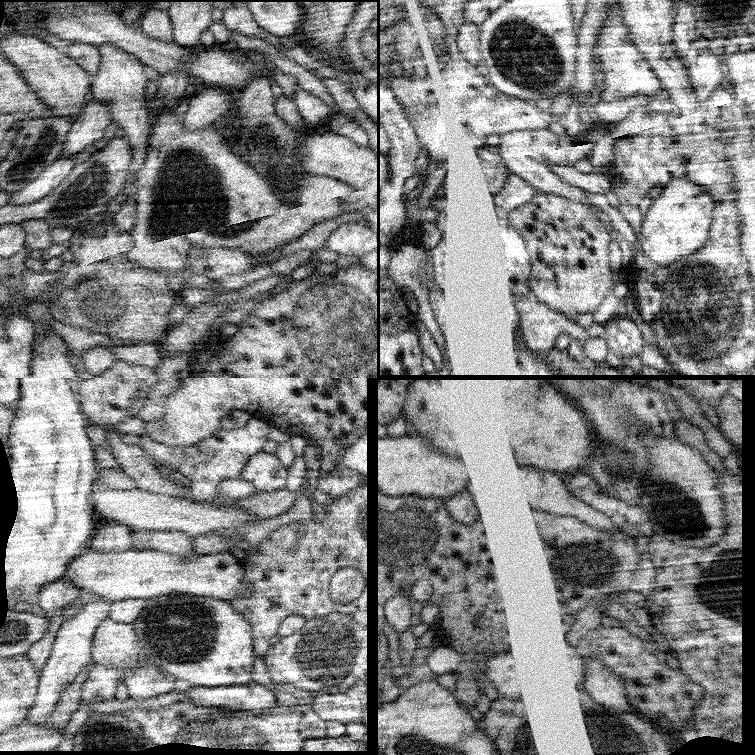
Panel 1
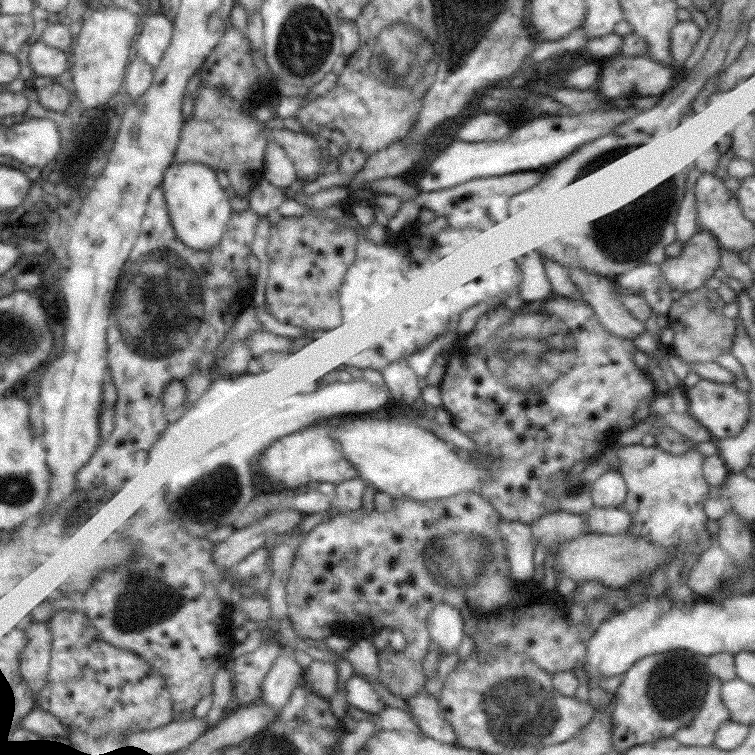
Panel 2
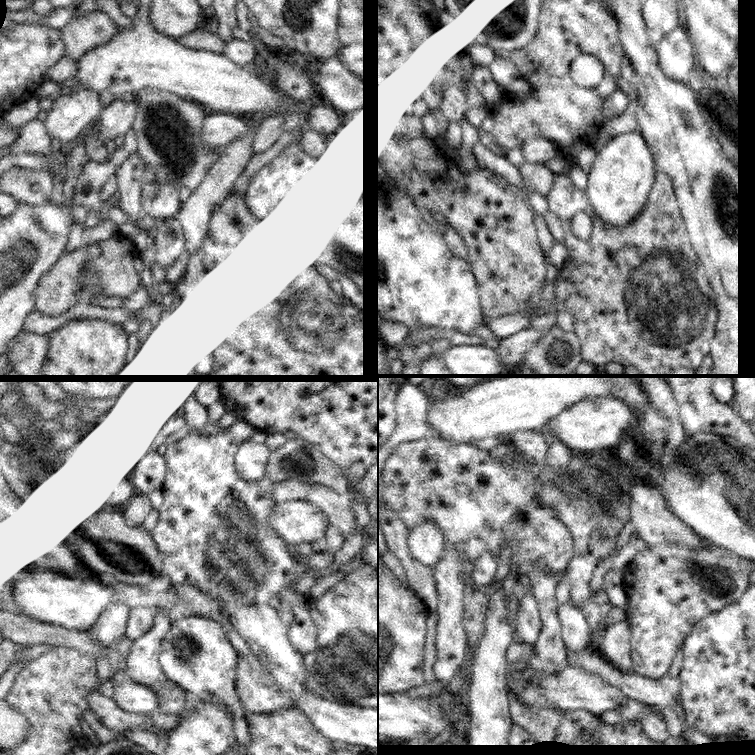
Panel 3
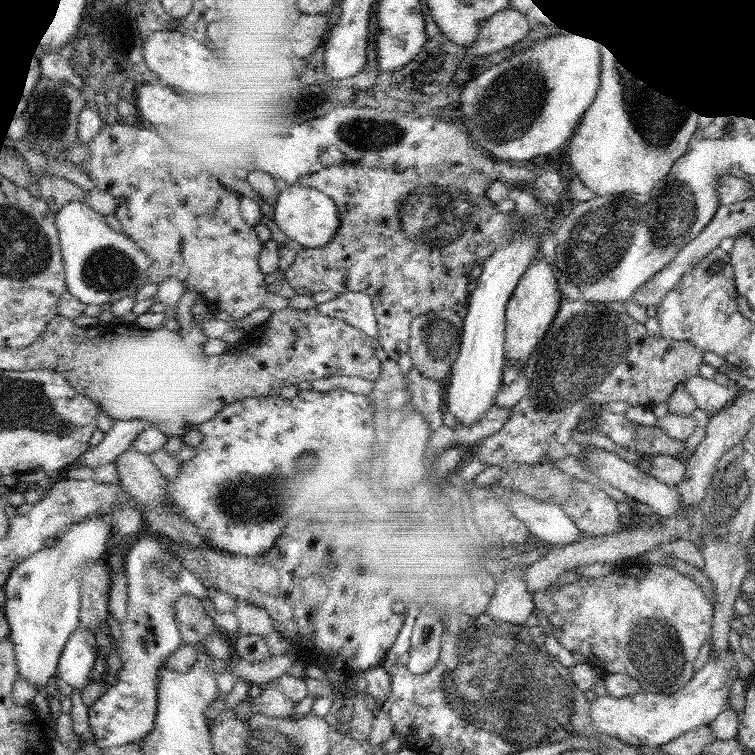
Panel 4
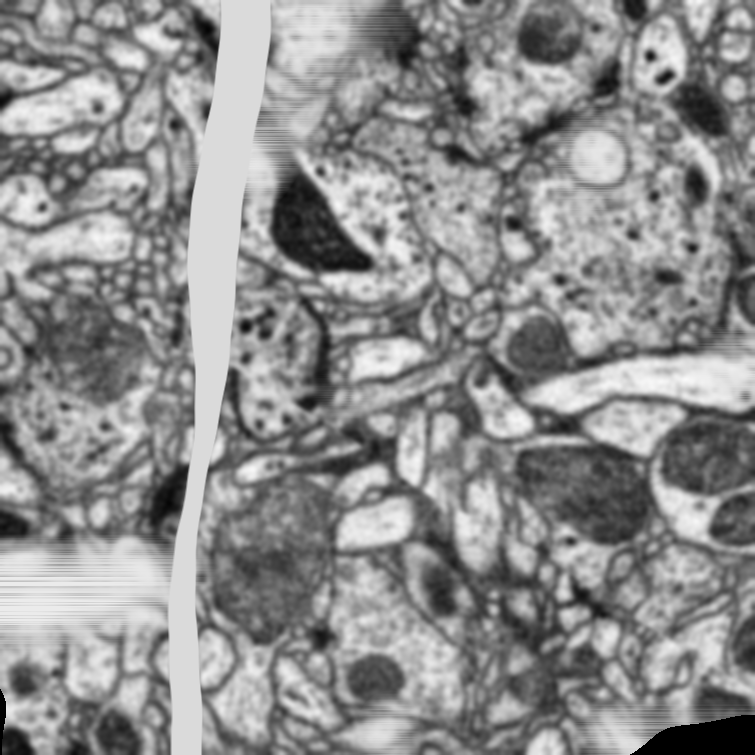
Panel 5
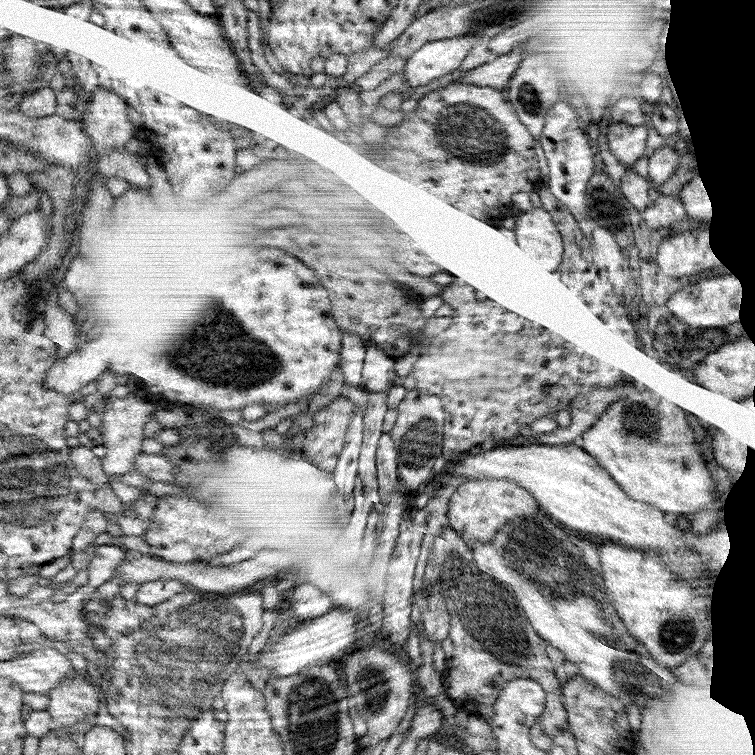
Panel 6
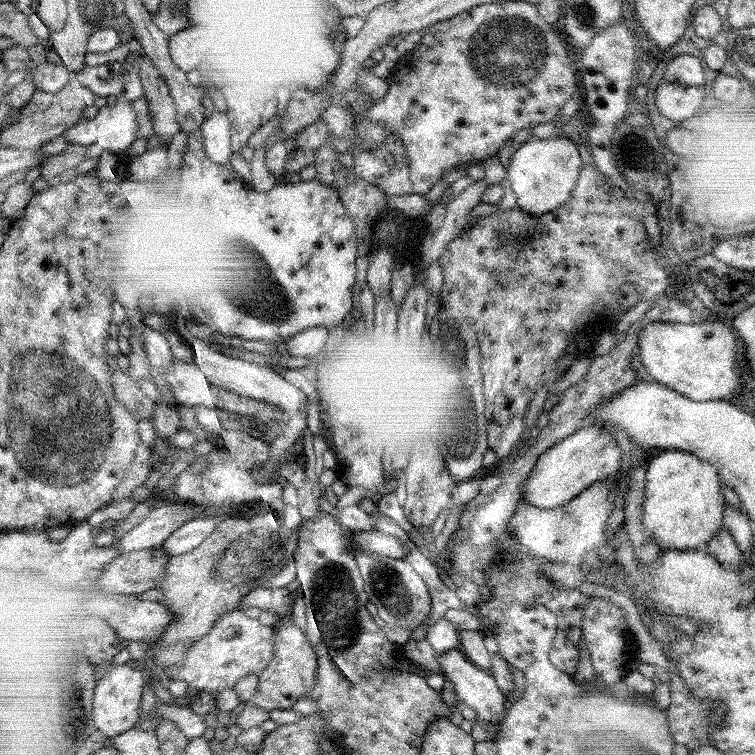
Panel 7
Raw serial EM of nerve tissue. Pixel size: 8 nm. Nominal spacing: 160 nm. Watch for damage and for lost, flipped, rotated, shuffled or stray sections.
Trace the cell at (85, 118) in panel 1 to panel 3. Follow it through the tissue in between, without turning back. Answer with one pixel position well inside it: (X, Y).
(92, 31)

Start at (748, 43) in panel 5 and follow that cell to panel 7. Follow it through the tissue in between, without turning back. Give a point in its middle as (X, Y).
(677, 103)

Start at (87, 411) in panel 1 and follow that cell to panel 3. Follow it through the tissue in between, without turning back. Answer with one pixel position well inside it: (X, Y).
(85, 353)

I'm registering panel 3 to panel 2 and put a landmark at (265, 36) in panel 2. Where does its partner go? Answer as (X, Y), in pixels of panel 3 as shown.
(542, 12)

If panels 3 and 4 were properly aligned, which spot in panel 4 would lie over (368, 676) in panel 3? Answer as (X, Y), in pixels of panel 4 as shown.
(670, 647)

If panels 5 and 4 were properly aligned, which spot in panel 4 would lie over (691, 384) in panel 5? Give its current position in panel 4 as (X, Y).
(525, 231)

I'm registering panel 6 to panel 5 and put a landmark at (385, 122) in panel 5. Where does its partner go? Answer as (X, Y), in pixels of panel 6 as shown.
(287, 227)

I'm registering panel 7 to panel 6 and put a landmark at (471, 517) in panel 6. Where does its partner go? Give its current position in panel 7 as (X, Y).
(534, 500)

